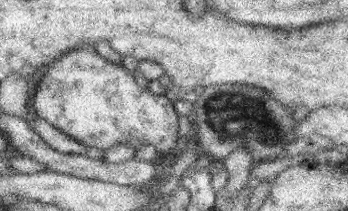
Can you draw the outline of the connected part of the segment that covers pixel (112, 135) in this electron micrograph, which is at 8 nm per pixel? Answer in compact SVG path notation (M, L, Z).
M85 43L85 48L73 49L69 51L66 55L63 55L60 59L57 59L55 62L51 62L47 67L47 73L44 77L41 78L38 83L38 88L36 89L36 94L34 96L33 107L35 108L37 117L45 119L45 121L51 123L57 129L60 129L64 133L70 135L73 139L80 141L86 147L97 147L103 149L104 151L113 147L115 144L131 144L135 149L139 150L143 145L153 144L157 153L162 153L167 158L170 153L175 149L177 145L177 140L179 138L179 124L178 124L178 113L174 110L174 103L171 102L164 95L156 95L151 93L149 90L142 90L139 85L135 82L134 76L130 70L126 69L123 66L115 65L109 61L105 62L105 59L102 59L97 53L94 53L94 49L91 48L91 45Z

